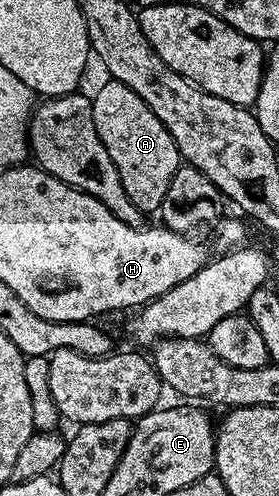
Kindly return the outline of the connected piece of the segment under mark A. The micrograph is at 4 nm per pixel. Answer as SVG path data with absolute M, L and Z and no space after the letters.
M108 79L107 84L100 86L91 96L93 106L93 126L97 126L97 134L101 134L101 142L105 142L105 150L109 150L109 158L113 158L113 166L117 166L117 174L121 174L121 186L125 186L125 194L133 198L133 206L137 206L144 214L158 213L161 202L165 198L165 190L169 190L169 182L173 182L173 174L181 167L181 157L169 130L161 126L157 114L129 90L121 82Z

